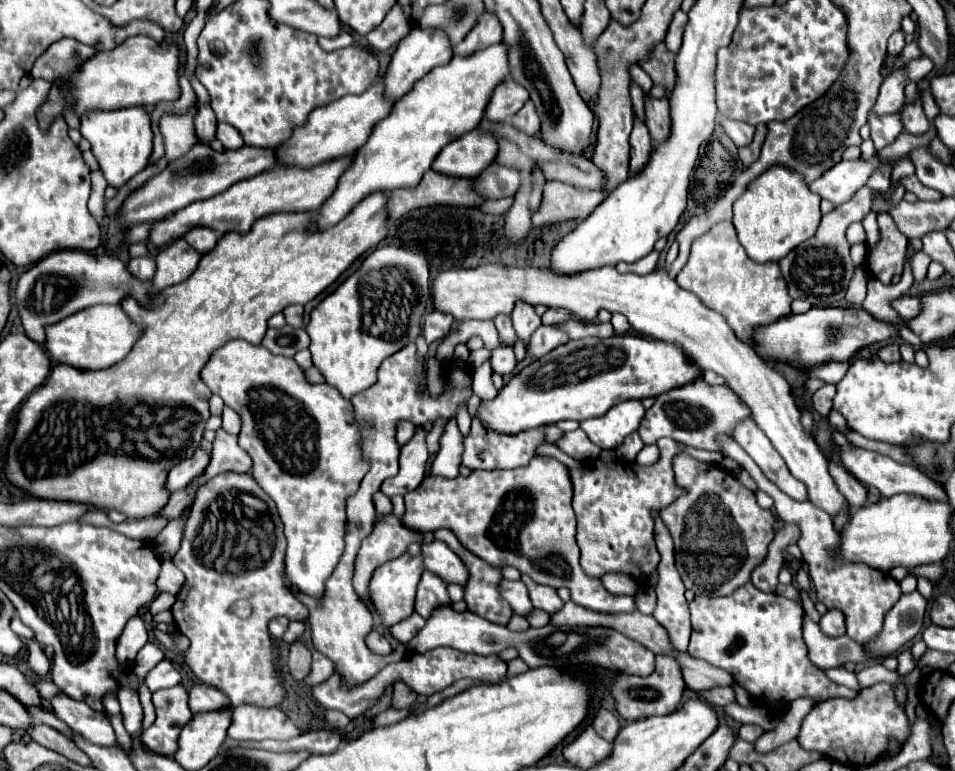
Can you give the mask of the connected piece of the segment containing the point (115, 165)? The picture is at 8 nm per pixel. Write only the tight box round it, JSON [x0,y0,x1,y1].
[81,106,153,188]

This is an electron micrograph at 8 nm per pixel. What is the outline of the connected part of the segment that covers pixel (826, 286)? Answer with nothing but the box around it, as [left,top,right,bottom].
[779,186,873,306]

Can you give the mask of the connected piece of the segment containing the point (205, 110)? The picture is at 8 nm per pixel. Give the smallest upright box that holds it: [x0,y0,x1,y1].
[195,104,217,144]

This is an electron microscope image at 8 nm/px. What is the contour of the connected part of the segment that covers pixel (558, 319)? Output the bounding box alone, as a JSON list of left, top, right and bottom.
[541,307,574,325]

